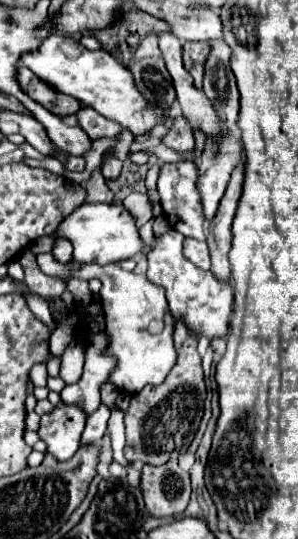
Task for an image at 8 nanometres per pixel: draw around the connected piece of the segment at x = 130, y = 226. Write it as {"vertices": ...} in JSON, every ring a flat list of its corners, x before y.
{"vertices":[[83,203,69,217,63,219,63,223,57,227,55,235,41,237,39,241,35,241,31,245,31,253,39,255,43,251,51,251,51,247,53,247,51,241,55,241,57,235,67,237,71,241,75,261,93,261,99,265,109,265,109,263,121,263,139,253,147,255,151,251,151,245,147,245,139,235,135,217,131,217,131,213,127,213,125,205,115,205,115,203,109,203,109,205]]}

